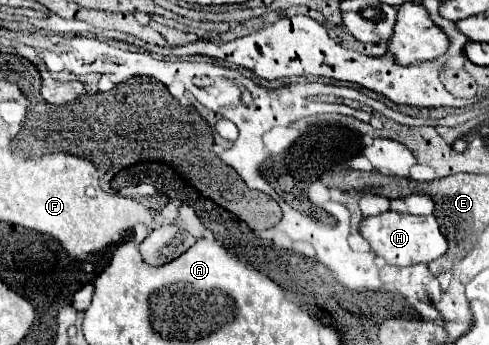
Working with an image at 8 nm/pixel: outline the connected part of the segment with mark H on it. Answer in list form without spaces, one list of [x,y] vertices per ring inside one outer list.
[[[388,210],[378,216],[362,220],[360,234],[370,242],[376,256],[384,258],[392,266],[428,264],[432,260],[438,260],[448,248],[434,216],[410,216],[410,214],[398,214]]]

